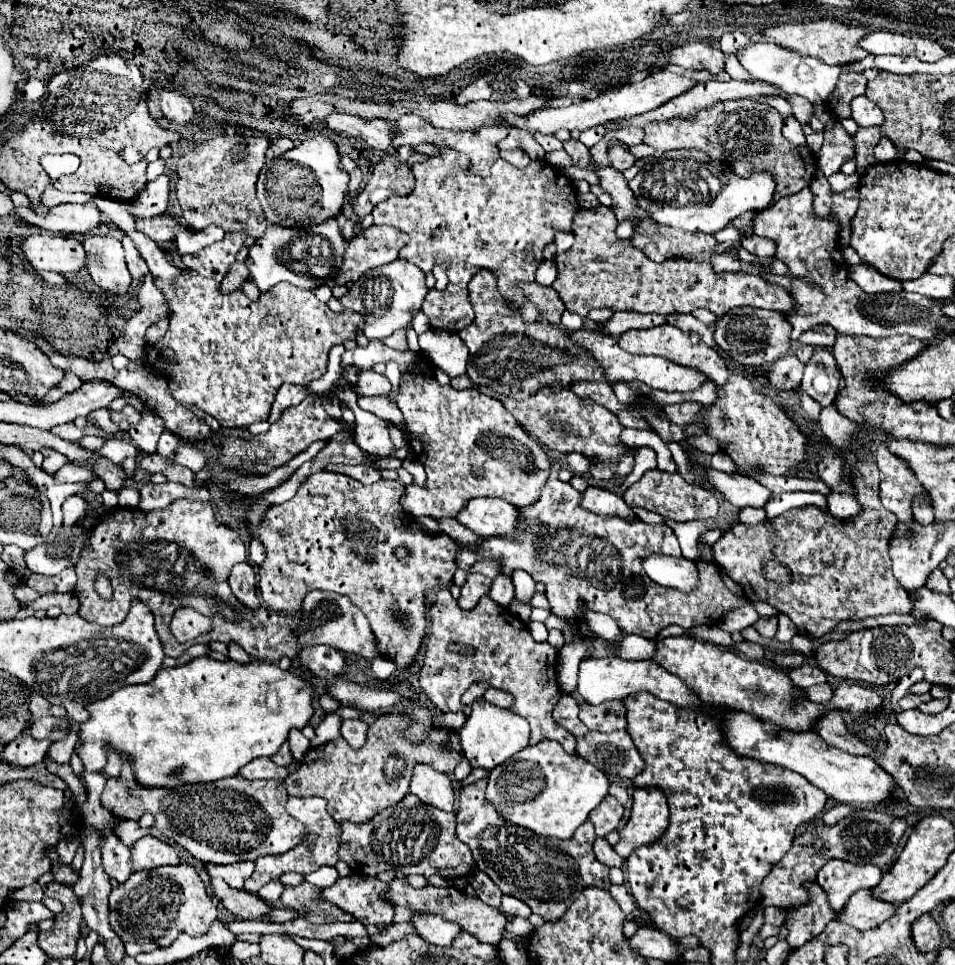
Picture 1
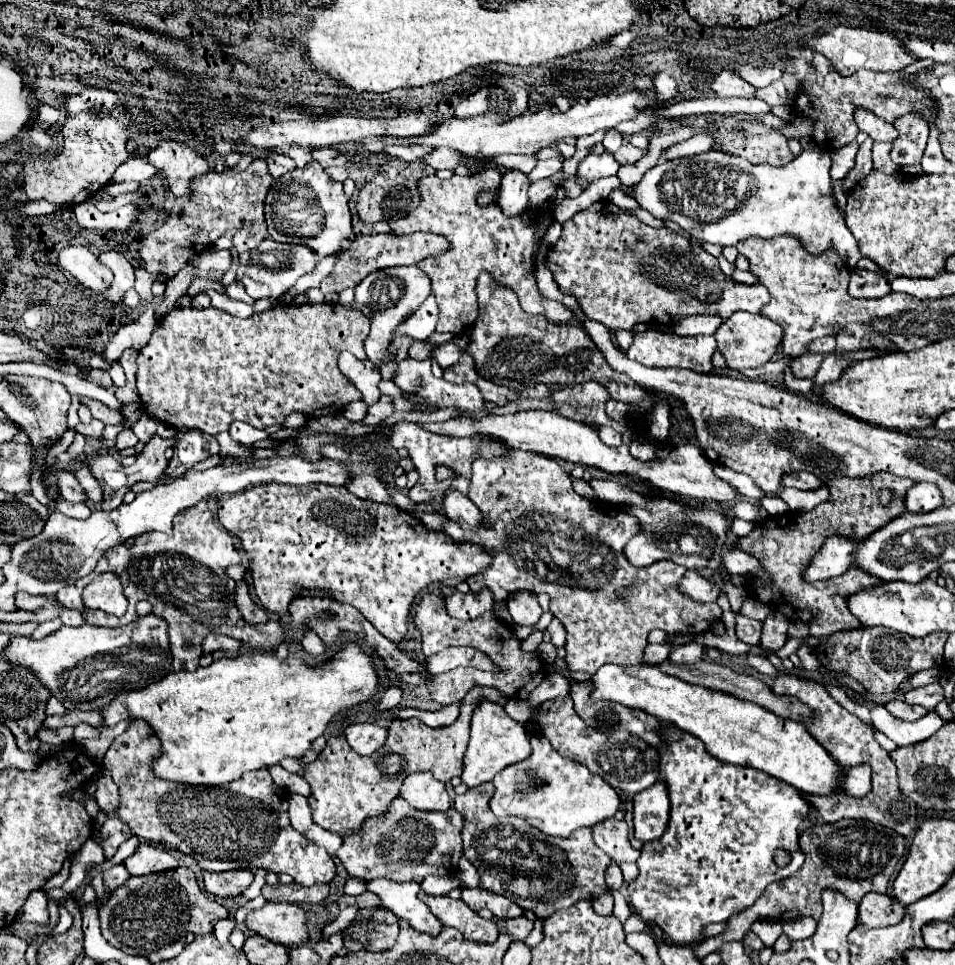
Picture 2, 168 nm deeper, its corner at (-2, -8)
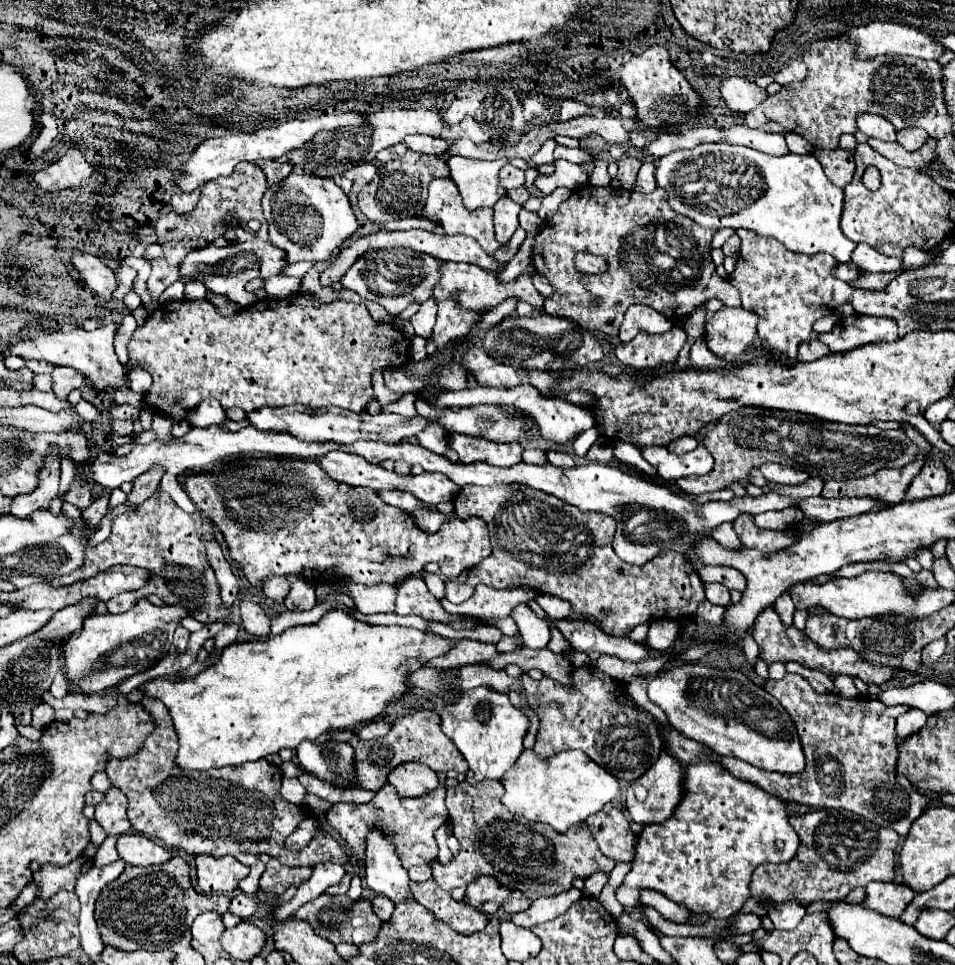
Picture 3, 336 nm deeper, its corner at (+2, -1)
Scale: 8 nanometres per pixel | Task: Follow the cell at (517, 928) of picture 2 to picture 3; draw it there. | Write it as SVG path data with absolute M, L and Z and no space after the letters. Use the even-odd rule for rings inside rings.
M510 898L508 902L506 902L506 906L502 906L504 908L504 912L506 914L518 914L518 912L524 912L524 910L528 910L528 906L530 906L530 900L526 900L526 898L522 898L522 900L514 900L514 898Z

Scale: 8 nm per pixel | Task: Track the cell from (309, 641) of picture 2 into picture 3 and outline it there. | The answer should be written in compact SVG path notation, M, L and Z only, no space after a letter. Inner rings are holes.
M294 576L288 578L290 580L290 594L286 596L286 608L290 612L306 612L312 610L316 604L316 594L314 594L314 586L308 584L302 576Z

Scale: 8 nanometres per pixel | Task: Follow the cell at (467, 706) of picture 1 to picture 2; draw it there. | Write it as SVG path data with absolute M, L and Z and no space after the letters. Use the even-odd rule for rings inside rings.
M474 687L464 697L462 715L454 725L432 729L420 719L394 719L388 727L388 737L382 749L368 757L358 757L358 753L350 749L348 741L342 735L330 737L318 759L304 767L304 779L312 789L312 797L308 801L312 807L314 823L344 837L352 831L358 831L368 817L386 813L390 801L398 797L400 783L408 773L432 771L432 775L442 783L448 783L452 777L460 777L462 759L468 745L472 707L478 705L480 699L502 703L506 701L506 697L494 687Z

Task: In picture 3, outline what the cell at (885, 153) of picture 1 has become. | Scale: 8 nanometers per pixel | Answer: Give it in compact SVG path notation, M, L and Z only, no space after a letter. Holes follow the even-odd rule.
M836 148L836 150L814 150L814 154L818 154L828 180L838 188L846 188L848 182L854 178L856 170L854 152Z

